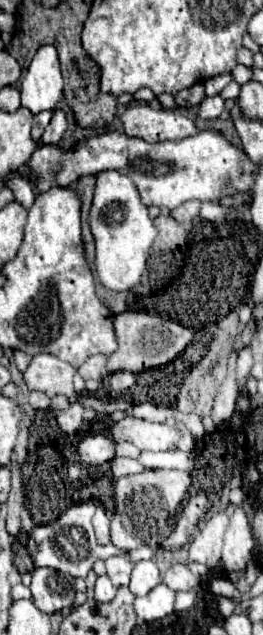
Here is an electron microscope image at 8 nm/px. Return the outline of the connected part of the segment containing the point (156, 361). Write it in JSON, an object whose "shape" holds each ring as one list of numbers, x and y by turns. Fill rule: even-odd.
{"shape":[[126,311,124,315,114,317,114,329,118,337,118,349,108,357,108,371,148,371,154,367,162,367,170,361,174,361,186,345,192,343,194,329,184,327,172,319,164,319,156,313,146,313,146,311]]}

